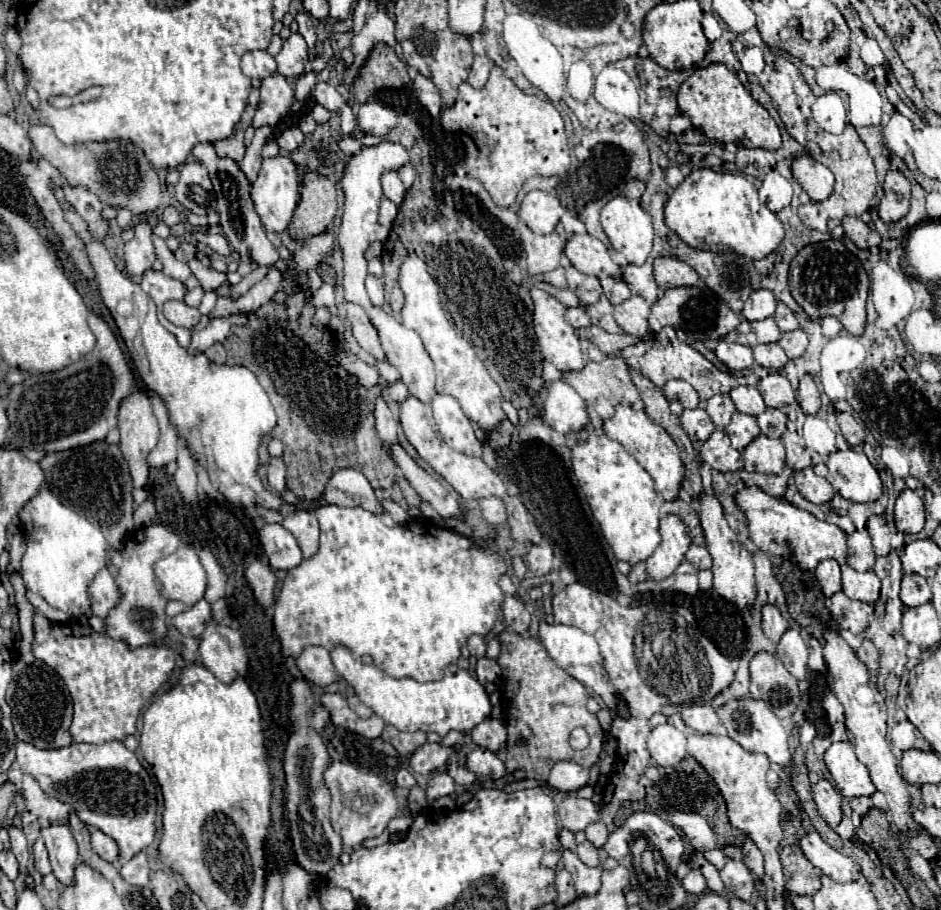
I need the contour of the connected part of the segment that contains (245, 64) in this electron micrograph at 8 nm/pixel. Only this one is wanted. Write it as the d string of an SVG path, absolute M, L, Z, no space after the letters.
M248 51L242 57L242 73L250 79L266 79L276 71L276 61L266 51Z

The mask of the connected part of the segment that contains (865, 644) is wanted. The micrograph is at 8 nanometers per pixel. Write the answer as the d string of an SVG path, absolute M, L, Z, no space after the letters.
M862 641L862 647L856 651L856 655L866 663L872 675L878 673L878 649L872 645L872 641Z

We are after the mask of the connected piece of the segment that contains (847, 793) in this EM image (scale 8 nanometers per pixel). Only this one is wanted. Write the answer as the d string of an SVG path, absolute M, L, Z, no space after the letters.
M850 741L832 743L824 753L824 763L834 777L833 783L830 785L840 795L844 795L845 799L860 797L860 795L872 795L876 791L866 765L858 761Z

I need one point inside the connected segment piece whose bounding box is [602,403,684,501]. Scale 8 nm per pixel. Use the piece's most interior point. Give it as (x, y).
(653, 448)

